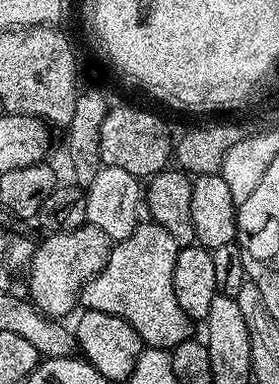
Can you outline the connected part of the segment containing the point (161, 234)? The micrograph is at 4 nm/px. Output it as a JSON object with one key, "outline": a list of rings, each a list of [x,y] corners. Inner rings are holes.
{"outline":[[[141,222],[136,225],[134,234],[125,240],[117,240],[110,250],[110,258],[106,266],[80,292],[79,307],[84,310],[102,310],[102,314],[114,314],[122,318],[122,322],[130,322],[134,330],[138,330],[138,338],[149,348],[171,350],[182,342],[193,339],[194,321],[178,306],[178,298],[174,298],[174,262],[178,245],[174,238],[162,226],[155,222]]]}

